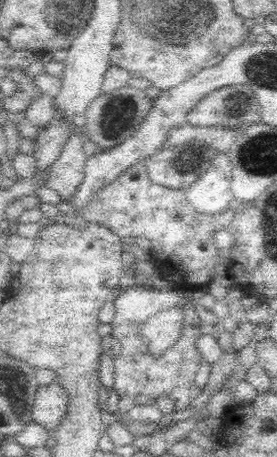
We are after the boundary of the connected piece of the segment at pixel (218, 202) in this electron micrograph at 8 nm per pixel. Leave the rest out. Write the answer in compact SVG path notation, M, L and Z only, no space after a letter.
M213 151L210 165L195 182L183 189L186 199L194 205L200 213L220 213L228 207L232 193L230 185L231 163L224 152Z

